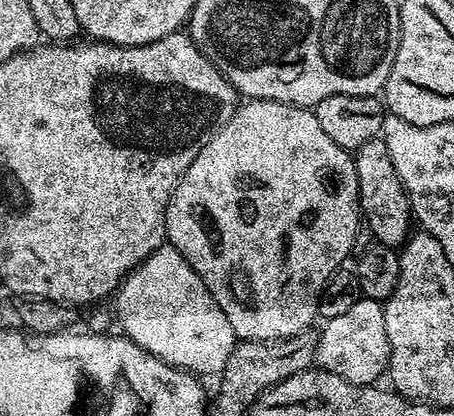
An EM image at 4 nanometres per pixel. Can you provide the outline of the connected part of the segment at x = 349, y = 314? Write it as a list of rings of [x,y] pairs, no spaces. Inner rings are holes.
[[[361,297],[342,315],[326,320],[323,331],[318,332],[319,341],[315,350],[315,363],[322,370],[337,373],[353,385],[370,387],[384,378],[391,361],[389,333],[385,333],[383,303],[377,299]]]

